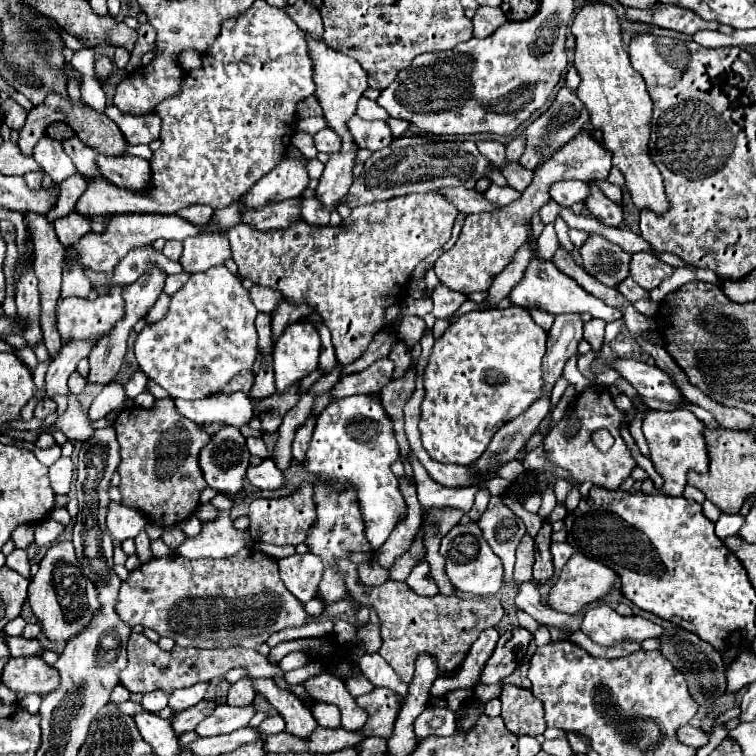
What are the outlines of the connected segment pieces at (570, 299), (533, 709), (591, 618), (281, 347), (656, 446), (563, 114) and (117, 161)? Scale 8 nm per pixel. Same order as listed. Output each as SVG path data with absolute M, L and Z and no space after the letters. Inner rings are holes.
M533 242L533 260L529 264L529 268L525 270L525 276L521 278L521 282L511 290L511 300L515 304L521 306L529 306L529 308L539 308L545 310L553 316L559 314L591 314L593 318L601 318L605 322L615 322L621 318L621 312L617 308L607 306L603 300L591 296L589 292L585 292L573 278L569 278L567 274L563 274L553 262L541 262L535 256L535 242Z
M511 684L501 686L501 718L509 732L515 736L539 736L545 732L543 704L531 694L531 690Z
M601 604L585 614L581 632L585 632L595 644L611 648L621 642L643 642L645 638L655 638L663 632L663 628L647 618L623 616Z
M293 324L275 342L273 368L279 392L285 392L295 382L317 370L321 340L313 324Z
M649 410L649 414L643 420L643 434L649 444L651 452L651 462L663 478L663 492L669 496L683 496L683 490L687 486L687 472L705 472L709 470L709 454L705 448L705 438L703 438L703 428L705 424L689 410L673 410L673 412L663 412L663 410Z
M561 88L561 90L557 92L557 98L553 100L553 104L547 108L547 112L541 114L533 124L529 124L529 126L525 128L525 134L527 134L527 148L525 148L525 152L523 152L521 160L519 160L519 164L525 166L527 170L535 170L535 168L543 162L541 154L537 152L539 146L549 146L551 150L559 150L559 148L565 146L575 134L579 134L579 130L583 130L587 124L589 124L587 108L579 102L579 98L577 98L571 90Z
M123 154L123 156L97 156L97 166L101 174L115 186L131 192L143 192L151 186L151 164L143 158Z

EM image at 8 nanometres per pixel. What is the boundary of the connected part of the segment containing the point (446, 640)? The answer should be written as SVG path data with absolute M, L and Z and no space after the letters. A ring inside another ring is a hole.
M349 560L339 562L339 574L343 574L345 586L357 600L367 600L367 604L375 606L381 618L383 646L379 654L389 662L401 682L411 684L415 672L415 658L419 654L435 656L439 662L439 676L451 676L463 664L471 644L479 638L485 628L495 628L503 618L503 606L495 596L487 596L481 600L459 598L453 594L451 598L437 596L419 596L405 582L383 582L381 586L361 586L357 566Z

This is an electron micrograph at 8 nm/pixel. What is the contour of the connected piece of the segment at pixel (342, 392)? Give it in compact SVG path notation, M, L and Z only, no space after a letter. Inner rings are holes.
M379 358L369 368L343 376L331 388L333 400L335 398L345 398L345 396L351 396L351 394L379 392L391 380L391 374L393 374L393 362L389 358Z

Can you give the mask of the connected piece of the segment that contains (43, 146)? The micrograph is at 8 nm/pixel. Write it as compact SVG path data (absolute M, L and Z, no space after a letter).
M43 136L33 148L33 158L57 184L77 172L71 158L67 158L61 140L55 138Z

